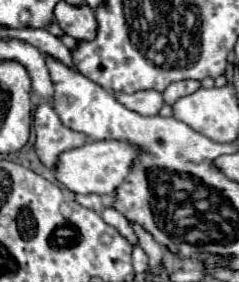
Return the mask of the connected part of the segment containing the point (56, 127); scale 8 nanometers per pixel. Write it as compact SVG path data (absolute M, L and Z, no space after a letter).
M41 103L35 109L33 127L35 127L35 153L41 159L41 163L49 169L57 165L57 157L63 151L81 147L87 141L87 135L65 127L49 103Z

